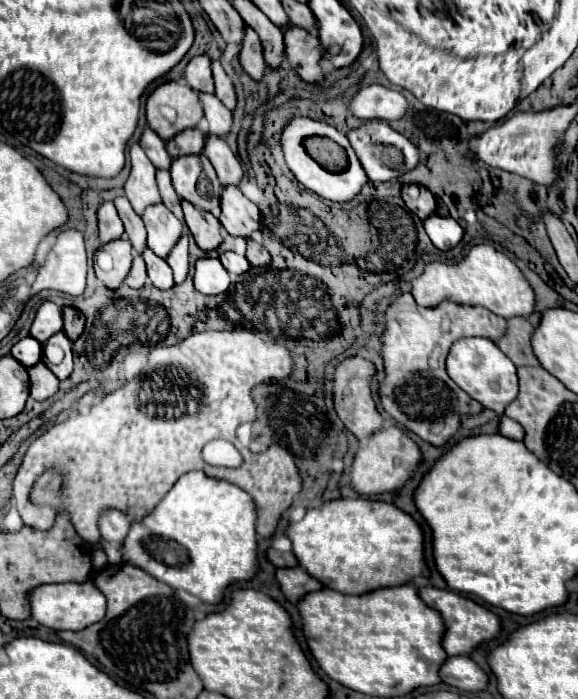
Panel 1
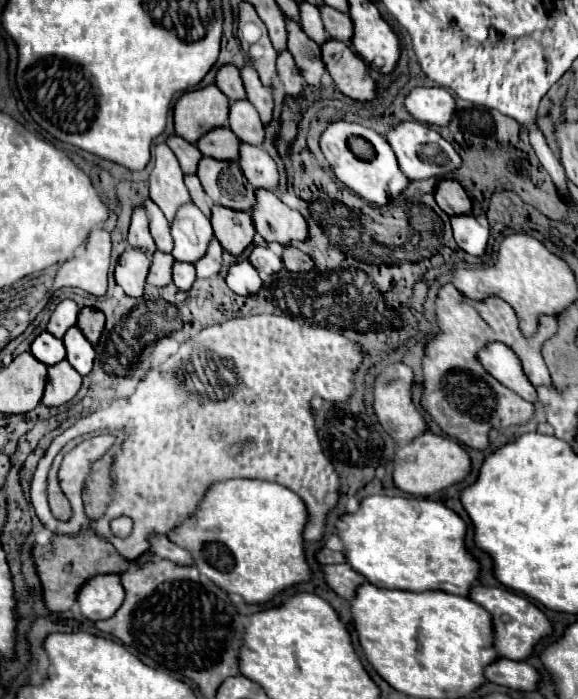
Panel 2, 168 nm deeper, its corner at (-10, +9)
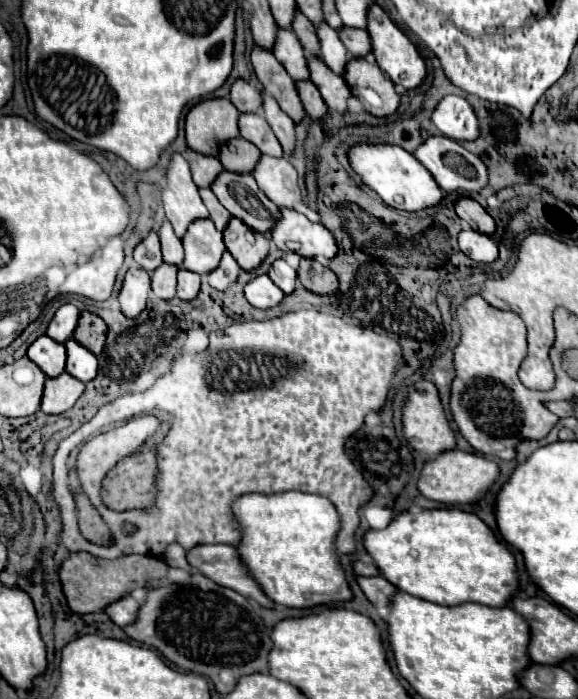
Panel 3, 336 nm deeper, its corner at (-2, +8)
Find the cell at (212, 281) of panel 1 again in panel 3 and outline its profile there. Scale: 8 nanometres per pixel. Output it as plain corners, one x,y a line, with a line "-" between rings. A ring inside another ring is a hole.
259,275
245,285
245,297
253,307
269,309
279,305
285,299
285,293
267,275

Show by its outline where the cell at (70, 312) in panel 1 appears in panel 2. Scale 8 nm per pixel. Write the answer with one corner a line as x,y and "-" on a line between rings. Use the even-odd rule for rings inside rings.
81,308
77,328
83,332
83,336
91,344
97,344
101,332
103,332
103,326
105,326
105,316
103,316
101,310
97,310
97,308

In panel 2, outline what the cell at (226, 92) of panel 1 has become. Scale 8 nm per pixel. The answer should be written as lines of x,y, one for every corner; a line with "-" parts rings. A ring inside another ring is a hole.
243,66
241,68
241,80
245,84
247,100
255,106
255,110
261,116
261,120
269,122
271,120
271,112
273,112
273,98
271,98
271,92
261,84
255,68
253,66

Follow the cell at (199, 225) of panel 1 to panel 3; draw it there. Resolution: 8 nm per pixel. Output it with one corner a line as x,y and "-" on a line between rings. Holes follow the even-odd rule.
231,219
223,231
225,245
245,271
257,269
269,255
269,239
263,233
251,231
243,221

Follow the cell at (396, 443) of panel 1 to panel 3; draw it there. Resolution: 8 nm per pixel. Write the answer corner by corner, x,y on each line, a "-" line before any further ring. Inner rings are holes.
453,449
451,453
441,453
437,457
427,459
423,475
417,479
417,487
427,499
449,503
449,505
469,505
483,499
499,475
501,469
495,461
477,453

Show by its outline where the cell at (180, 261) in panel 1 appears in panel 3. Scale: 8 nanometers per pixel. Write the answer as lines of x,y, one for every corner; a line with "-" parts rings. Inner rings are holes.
225,253
219,269
215,269
211,275
207,275
207,283
219,291
225,291
231,287
231,283
237,281
239,273
241,273
239,263
235,263
235,259
229,253

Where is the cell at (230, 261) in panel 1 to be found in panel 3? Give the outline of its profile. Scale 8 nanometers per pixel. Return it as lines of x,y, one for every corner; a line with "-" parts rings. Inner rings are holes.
277,259
269,271
269,277
273,279
273,283
277,287
281,287
285,293
293,293
297,287
297,271
293,267
289,267
283,259

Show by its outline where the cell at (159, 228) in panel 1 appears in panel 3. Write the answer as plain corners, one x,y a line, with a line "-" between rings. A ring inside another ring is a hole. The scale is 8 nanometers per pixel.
211,219
193,221
183,237
183,247
183,267
199,275
211,273
211,269
219,265
223,253
227,251
223,243
223,233
215,229
215,223

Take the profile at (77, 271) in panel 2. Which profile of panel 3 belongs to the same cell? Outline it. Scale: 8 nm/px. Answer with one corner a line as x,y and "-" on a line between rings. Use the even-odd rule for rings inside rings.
113,237
101,255
77,267
61,285
61,293
79,293
93,301
107,301
123,265
123,237

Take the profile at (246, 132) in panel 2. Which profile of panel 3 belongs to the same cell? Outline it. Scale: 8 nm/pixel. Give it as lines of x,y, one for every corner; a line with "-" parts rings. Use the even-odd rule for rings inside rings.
261,113
241,115
239,117
239,129
241,129
241,137
251,141
253,145
257,145
263,151
263,155
283,157
283,147

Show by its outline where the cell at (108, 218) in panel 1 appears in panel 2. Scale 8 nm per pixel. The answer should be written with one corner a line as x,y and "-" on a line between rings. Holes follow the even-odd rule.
133,206
131,224
127,230
127,242
133,248
141,248
149,256
155,252
155,244
153,244
153,238
149,234
149,228
147,228
147,214
141,206

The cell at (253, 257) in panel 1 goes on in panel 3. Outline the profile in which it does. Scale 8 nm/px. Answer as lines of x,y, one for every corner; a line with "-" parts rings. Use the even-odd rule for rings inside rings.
301,259
299,281
303,287
307,287
309,291
319,293
319,295
333,295
339,291
337,275
315,259

